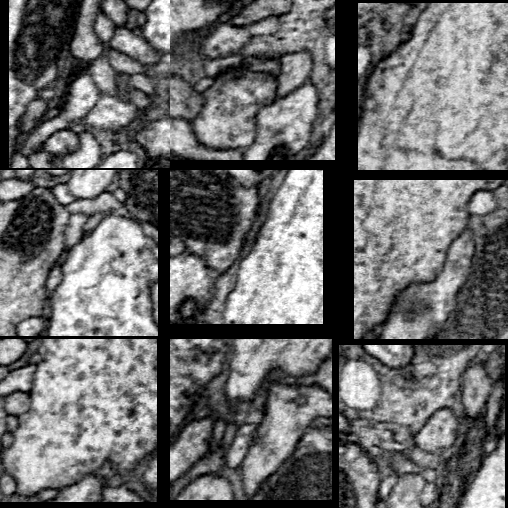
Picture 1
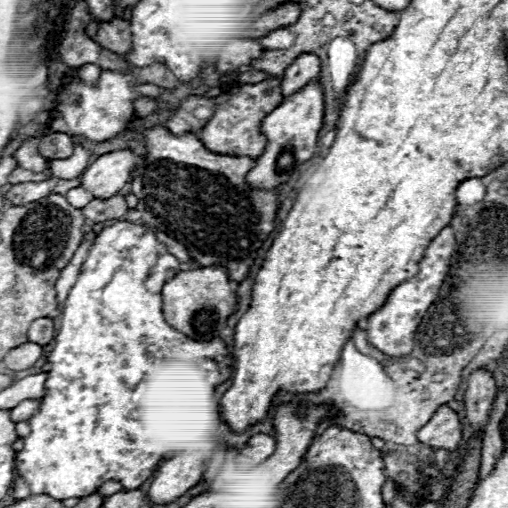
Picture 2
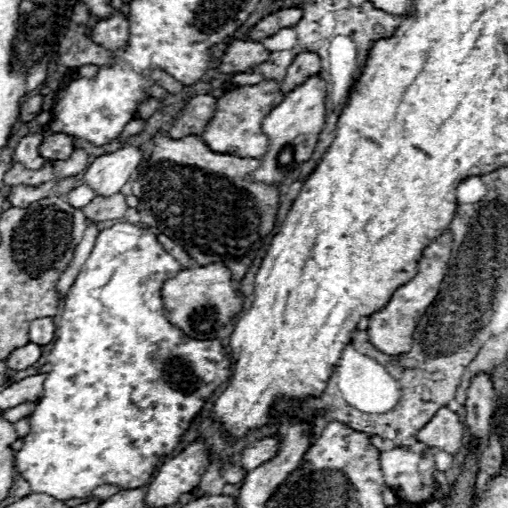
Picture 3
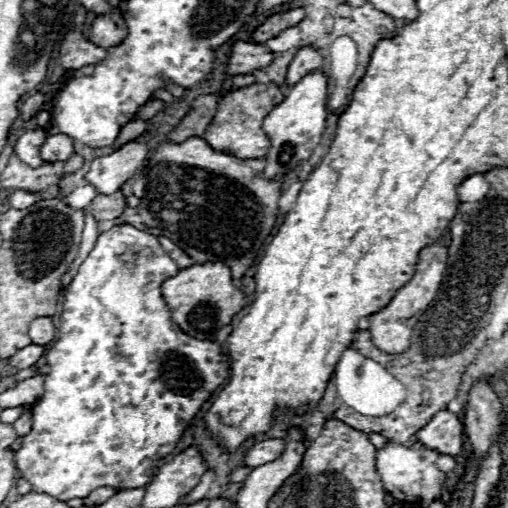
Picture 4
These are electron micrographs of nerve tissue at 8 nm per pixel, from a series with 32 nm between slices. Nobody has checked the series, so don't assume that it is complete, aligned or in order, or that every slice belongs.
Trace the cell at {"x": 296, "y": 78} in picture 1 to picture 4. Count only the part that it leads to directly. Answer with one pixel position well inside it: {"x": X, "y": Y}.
{"x": 308, "y": 61}

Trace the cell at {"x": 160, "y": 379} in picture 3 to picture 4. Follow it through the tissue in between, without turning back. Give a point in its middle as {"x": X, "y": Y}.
{"x": 124, "y": 384}

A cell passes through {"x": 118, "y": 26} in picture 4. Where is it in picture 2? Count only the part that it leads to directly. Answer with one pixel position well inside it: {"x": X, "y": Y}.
{"x": 117, "y": 36}

